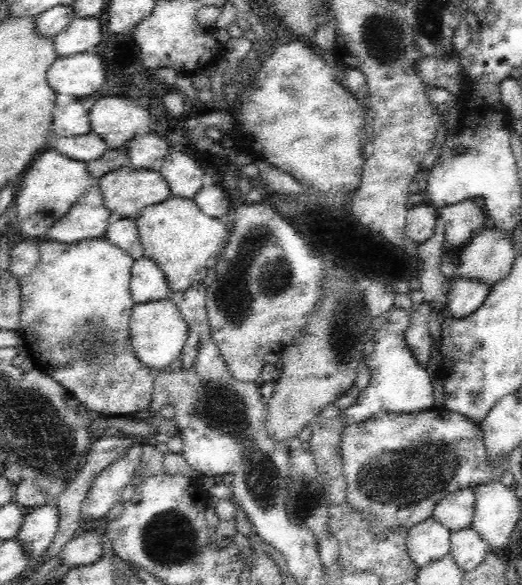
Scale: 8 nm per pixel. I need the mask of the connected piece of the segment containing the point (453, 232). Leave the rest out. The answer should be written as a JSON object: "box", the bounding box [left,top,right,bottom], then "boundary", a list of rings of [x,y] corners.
{"box":[437,199,486,246],"boundary":[[[473,199],[440,207],[437,213],[450,246],[466,245],[478,232],[476,228],[480,228],[480,224],[486,220],[484,207],[478,206]]]}

